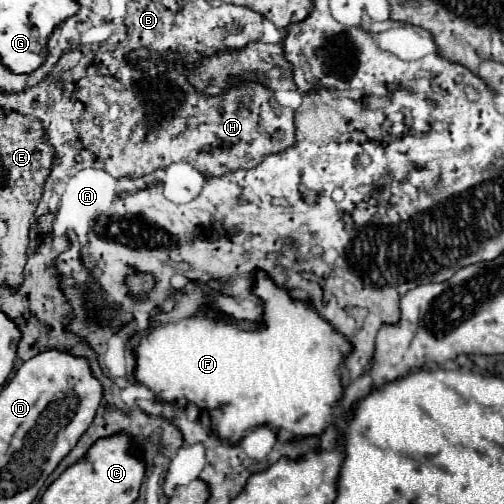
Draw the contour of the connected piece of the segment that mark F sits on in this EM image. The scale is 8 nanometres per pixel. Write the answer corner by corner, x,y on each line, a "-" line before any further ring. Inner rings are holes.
263,272
257,274
257,286
253,292
265,304
263,328
259,332
245,332
223,316
211,320
201,310
201,306
207,306
211,298
199,290
199,284
189,284
175,308
167,314
159,312
153,318
149,334
139,340
135,348
135,376
141,386
147,386
167,402
187,400
199,404
201,410
207,410
219,436
233,444
259,424
269,424
277,430
291,430
295,436
321,434
339,412
339,408
335,410
335,400
343,394
341,360
345,352
349,352
349,344
331,328
329,322
319,318
307,304
291,300
283,290
267,280

